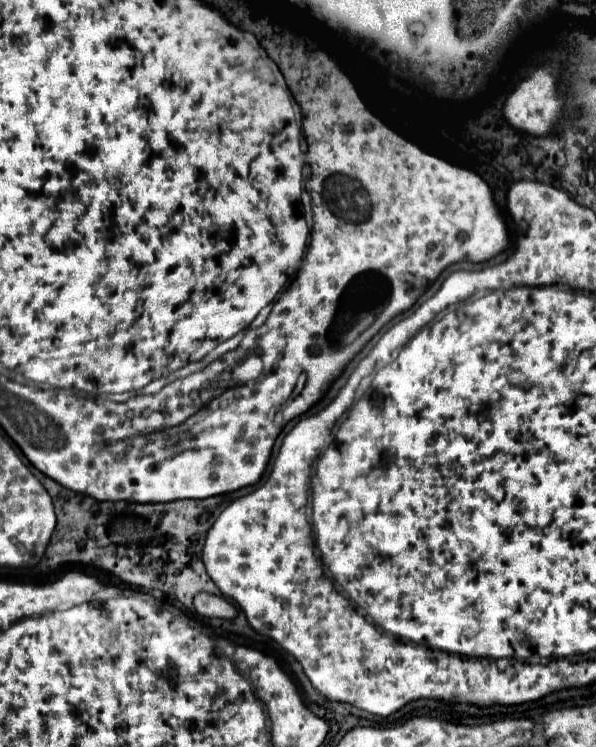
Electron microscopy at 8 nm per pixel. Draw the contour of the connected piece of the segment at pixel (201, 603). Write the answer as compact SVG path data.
M200 592L198 596L194 596L194 608L204 618L228 618L230 620L236 616L236 608L230 602L226 602L222 596L214 596L206 592Z

